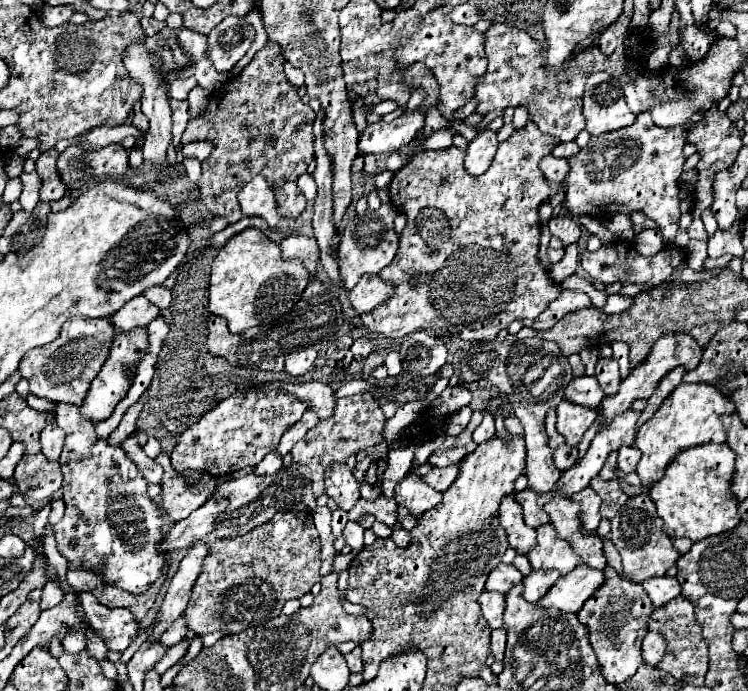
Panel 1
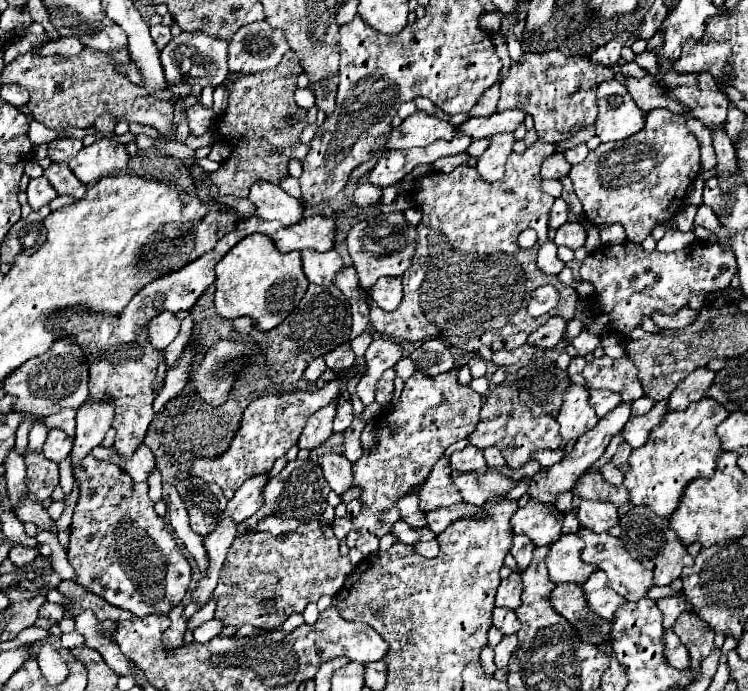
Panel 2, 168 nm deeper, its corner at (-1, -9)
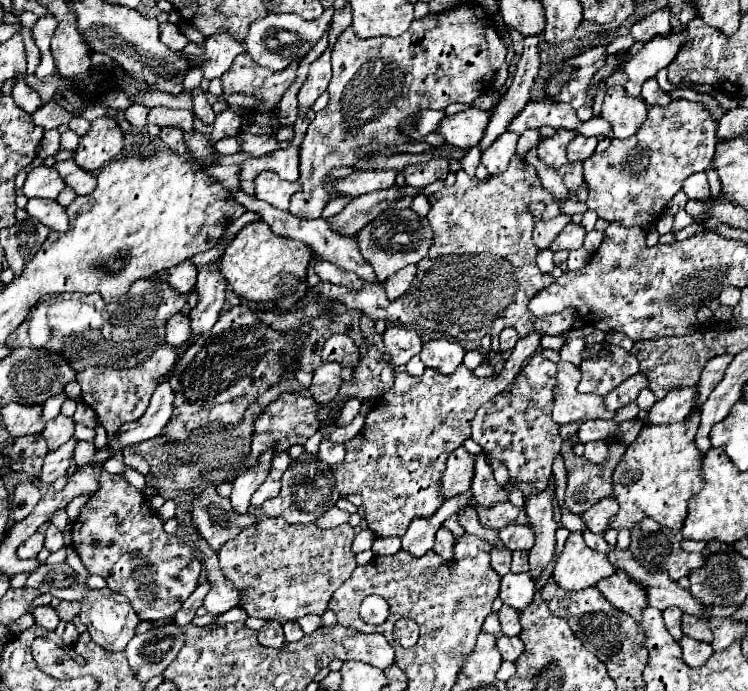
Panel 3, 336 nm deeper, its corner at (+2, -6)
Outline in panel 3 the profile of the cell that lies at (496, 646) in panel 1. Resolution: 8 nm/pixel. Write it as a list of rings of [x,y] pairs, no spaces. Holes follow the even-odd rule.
[[[500,635],[498,637],[498,649],[500,649],[500,655],[504,661],[516,661],[524,651],[524,643],[520,641],[520,637]]]

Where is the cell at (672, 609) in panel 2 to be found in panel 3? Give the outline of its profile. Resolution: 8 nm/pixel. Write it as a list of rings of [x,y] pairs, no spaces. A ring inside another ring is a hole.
[[[670,607],[668,611],[664,611],[664,623],[666,623],[670,635],[672,635],[676,641],[680,641],[680,639],[684,637],[682,627],[680,627],[680,625],[682,625],[682,611],[680,611],[678,607]]]

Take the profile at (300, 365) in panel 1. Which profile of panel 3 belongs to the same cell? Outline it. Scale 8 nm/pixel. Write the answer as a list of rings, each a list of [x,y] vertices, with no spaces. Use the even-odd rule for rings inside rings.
[[[324,363],[320,369],[314,371],[310,393],[316,403],[326,405],[338,395],[338,389],[342,385],[340,371],[342,371],[342,365],[336,365],[336,363]]]

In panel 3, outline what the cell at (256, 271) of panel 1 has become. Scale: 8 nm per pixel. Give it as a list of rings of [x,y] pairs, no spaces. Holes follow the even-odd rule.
[[[254,221],[246,225],[228,245],[222,257],[222,273],[232,291],[250,301],[274,301],[282,311],[292,309],[308,291],[306,269],[312,259],[312,249],[306,243],[276,235],[268,223]]]

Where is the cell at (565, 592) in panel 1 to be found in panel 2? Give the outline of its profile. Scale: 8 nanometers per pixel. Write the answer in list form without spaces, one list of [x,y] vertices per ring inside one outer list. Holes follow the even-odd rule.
[[[601,570],[593,572],[581,584],[581,590],[585,592],[587,608],[605,620],[611,620],[611,614],[615,614],[615,610],[625,602],[623,596],[619,596],[615,590],[611,590],[611,586],[607,586],[607,576]]]

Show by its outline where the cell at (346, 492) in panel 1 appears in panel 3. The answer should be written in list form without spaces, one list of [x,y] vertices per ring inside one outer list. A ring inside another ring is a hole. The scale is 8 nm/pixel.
[[[324,437],[322,443],[320,443],[318,457],[322,461],[326,461],[330,467],[334,467],[336,463],[342,463],[344,461],[344,445],[334,443],[330,437]]]

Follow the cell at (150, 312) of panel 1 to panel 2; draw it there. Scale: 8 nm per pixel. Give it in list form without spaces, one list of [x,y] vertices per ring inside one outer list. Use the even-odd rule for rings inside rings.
[[[163,312],[163,314],[155,316],[147,324],[147,338],[149,338],[151,346],[155,346],[157,350],[165,350],[177,336],[179,326],[181,326],[179,320],[171,312]]]

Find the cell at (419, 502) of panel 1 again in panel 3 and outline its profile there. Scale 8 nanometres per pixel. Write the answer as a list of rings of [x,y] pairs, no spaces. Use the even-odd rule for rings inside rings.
[[[458,447],[446,463],[446,471],[442,475],[442,489],[444,497],[454,497],[466,493],[472,485],[474,475],[474,455],[468,453],[464,447]]]

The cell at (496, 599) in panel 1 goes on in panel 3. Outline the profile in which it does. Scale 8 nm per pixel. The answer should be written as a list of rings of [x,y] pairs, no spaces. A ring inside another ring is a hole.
[[[502,605],[498,615],[500,615],[500,625],[504,635],[520,635],[520,613],[514,607]]]

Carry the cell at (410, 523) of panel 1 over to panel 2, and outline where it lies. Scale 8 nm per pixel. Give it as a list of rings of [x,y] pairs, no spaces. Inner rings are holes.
[[[461,502],[461,504],[455,504],[455,506],[451,506],[451,508],[441,508],[427,512],[427,514],[425,514],[425,520],[427,520],[427,528],[429,528],[431,532],[439,534],[439,532],[443,532],[443,530],[451,524],[451,520],[457,520],[457,518],[461,518],[461,516],[475,516],[475,512],[481,514],[483,510],[481,510],[481,508],[475,508],[475,506],[471,506],[471,504]]]

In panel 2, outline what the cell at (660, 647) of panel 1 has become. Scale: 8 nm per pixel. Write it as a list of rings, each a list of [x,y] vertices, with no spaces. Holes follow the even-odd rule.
[[[665,630],[663,640],[665,640],[663,654],[665,654],[667,664],[675,666],[677,670],[685,670],[687,668],[687,648],[679,642],[679,638],[671,630]]]

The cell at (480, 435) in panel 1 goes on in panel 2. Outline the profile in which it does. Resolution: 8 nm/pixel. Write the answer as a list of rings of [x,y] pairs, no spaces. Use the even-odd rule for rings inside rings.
[[[495,446],[485,448],[485,450],[483,450],[483,454],[485,454],[485,460],[487,460],[487,464],[489,464],[489,466],[503,466],[503,464],[505,464],[501,450],[499,450],[499,448],[495,448]]]

